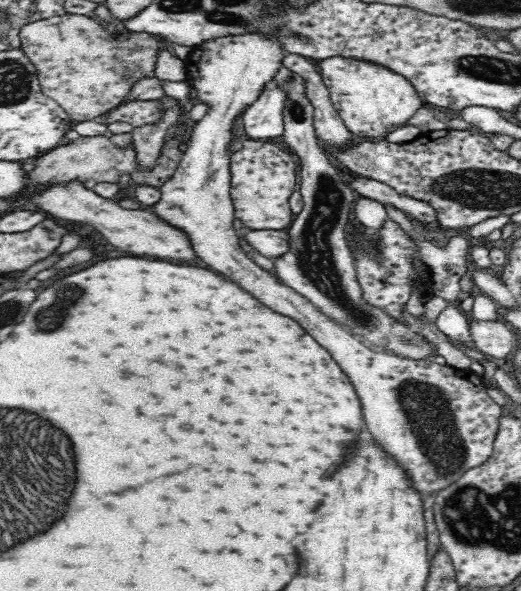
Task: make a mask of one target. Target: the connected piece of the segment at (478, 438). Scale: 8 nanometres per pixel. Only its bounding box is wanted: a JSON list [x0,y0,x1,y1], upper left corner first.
[149,32,502,499]

